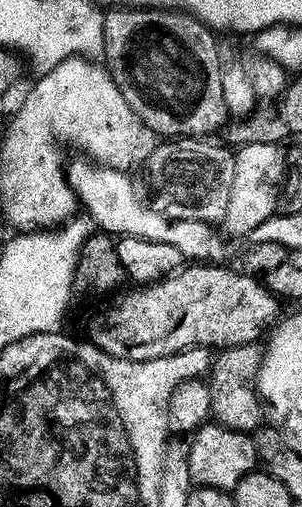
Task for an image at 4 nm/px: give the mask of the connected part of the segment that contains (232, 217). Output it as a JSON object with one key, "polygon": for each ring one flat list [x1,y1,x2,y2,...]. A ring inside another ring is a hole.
{"polygon":[[254,144,241,146,235,151,234,192,230,192,230,208,222,226,232,234,250,236,270,217,277,213,276,198,281,197,286,177,286,154,279,145]]}

